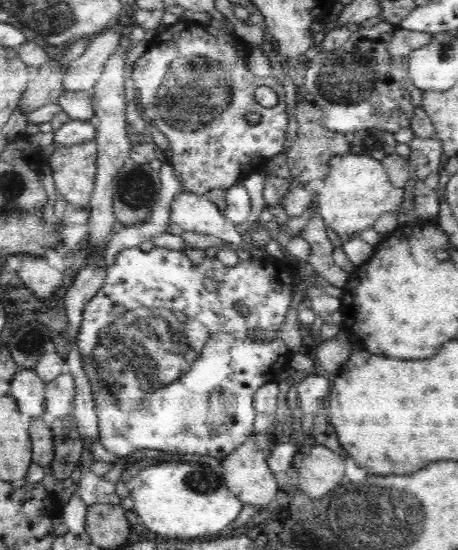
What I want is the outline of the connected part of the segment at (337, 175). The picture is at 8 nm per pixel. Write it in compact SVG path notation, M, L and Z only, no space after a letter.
M348 153L332 157L324 186L317 192L315 208L334 232L352 234L374 226L384 212L397 213L404 200L404 189L395 188L381 161L368 155Z

